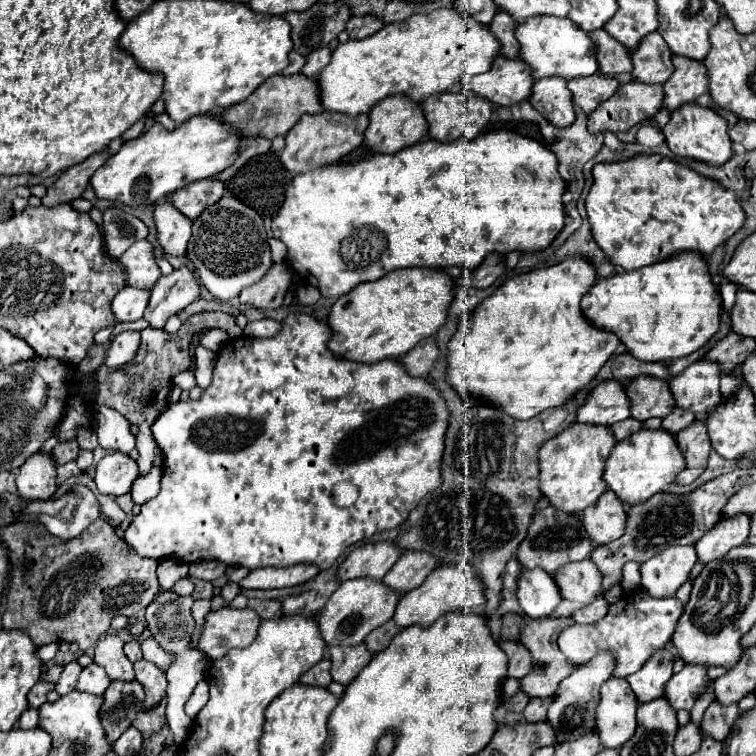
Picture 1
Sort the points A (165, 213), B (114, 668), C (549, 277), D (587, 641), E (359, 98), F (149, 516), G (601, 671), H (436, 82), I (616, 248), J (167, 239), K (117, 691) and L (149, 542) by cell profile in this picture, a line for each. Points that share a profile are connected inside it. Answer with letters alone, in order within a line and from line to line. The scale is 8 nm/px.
A J
B
C
D
E H
F L
G
I
K

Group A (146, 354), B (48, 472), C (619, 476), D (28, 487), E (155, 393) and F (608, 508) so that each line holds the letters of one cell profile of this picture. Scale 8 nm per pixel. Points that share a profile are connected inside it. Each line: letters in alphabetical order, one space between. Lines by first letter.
A E
B D
C
F

